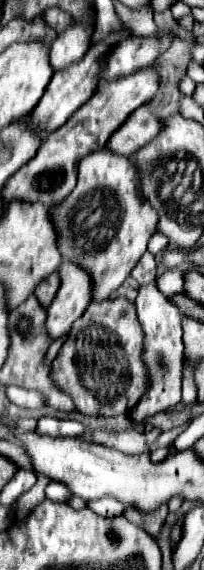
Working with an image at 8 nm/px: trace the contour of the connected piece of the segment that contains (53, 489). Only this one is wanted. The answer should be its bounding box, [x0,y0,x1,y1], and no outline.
[45,482,71,502]

